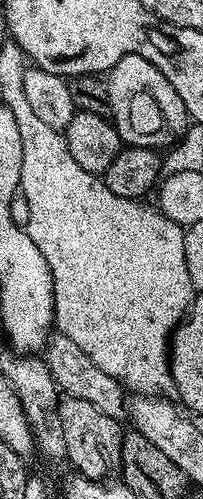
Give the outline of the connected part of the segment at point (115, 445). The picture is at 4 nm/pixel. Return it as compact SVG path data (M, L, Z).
M63 395L58 401L58 417L60 430L64 434L66 447L65 459L79 472L79 477L87 481L105 481L110 471L117 469L122 463L122 437L119 417L103 414L92 406L92 402L84 402L84 398L72 398Z

